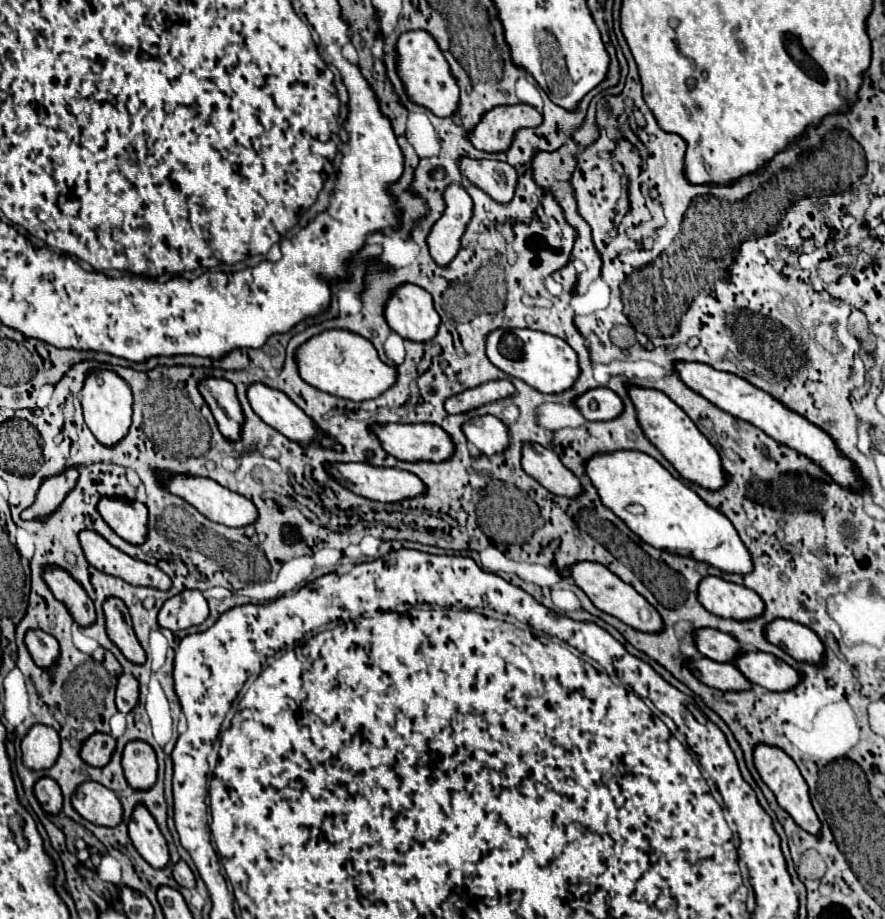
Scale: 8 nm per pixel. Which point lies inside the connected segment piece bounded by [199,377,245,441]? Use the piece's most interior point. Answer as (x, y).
(220, 395)

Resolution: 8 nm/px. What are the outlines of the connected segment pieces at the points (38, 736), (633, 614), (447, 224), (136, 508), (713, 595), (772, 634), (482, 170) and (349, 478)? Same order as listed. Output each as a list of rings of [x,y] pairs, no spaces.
[[[33,725],[21,741],[21,751],[25,767],[35,771],[49,769],[55,765],[61,751],[59,733],[47,725]]]
[[[577,563],[569,569],[571,579],[585,591],[585,595],[593,601],[593,605],[613,617],[617,617],[619,621],[623,621],[625,625],[643,631],[643,633],[661,633],[663,631],[663,619],[659,615],[659,611],[643,597],[639,595],[631,585],[623,583],[617,575],[613,575],[607,567],[599,565],[599,563]]]
[[[453,183],[445,189],[447,209],[429,233],[429,253],[437,265],[447,267],[459,253],[461,237],[473,217],[473,199],[469,193]]]
[[[103,497],[97,505],[101,517],[105,519],[105,523],[125,541],[133,543],[133,545],[141,545],[147,541],[147,507],[139,501],[123,501],[123,499],[113,499],[113,497]]]
[[[705,577],[701,581],[699,601],[709,613],[725,619],[747,621],[765,613],[765,603],[755,591],[721,577]]]
[[[775,619],[767,627],[767,635],[773,645],[781,647],[799,663],[821,665],[825,661],[825,645],[815,631],[801,623],[789,619]]]
[[[461,159],[463,175],[483,189],[497,203],[509,203],[517,187],[517,171],[503,161],[475,161]]]
[[[339,463],[331,465],[329,471],[339,471],[343,477],[343,487],[349,487],[357,495],[381,503],[413,499],[427,491],[425,483],[417,475],[401,469],[373,467],[367,463]]]

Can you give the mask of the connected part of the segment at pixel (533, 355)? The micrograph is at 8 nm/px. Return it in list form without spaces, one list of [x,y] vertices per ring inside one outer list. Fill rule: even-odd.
[[[497,329],[489,333],[487,355],[495,367],[511,377],[525,381],[541,393],[569,391],[581,373],[577,353],[563,339],[533,329]]]

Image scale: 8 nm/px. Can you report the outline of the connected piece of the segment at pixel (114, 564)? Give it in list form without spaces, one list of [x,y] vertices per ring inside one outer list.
[[[81,531],[79,541],[87,561],[99,571],[121,577],[129,585],[155,587],[161,591],[167,591],[171,587],[171,579],[159,567],[117,551],[113,545],[105,543],[105,539],[101,539],[101,535],[97,535],[95,531]]]

